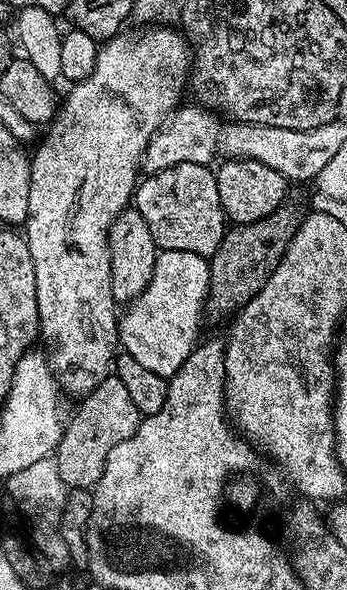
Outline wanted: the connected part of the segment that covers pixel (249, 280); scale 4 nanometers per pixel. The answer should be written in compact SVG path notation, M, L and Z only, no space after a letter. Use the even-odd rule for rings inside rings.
M293 197L286 198L284 203L275 209L275 213L267 213L267 217L259 217L259 221L238 223L230 226L225 232L223 241L219 241L219 249L215 249L209 260L209 295L205 299L204 314L213 319L221 319L225 314L236 313L267 285L267 277L275 273L275 265L283 261L283 253L287 245L291 245L291 237L301 231L301 223L307 214L306 204L296 203Z

